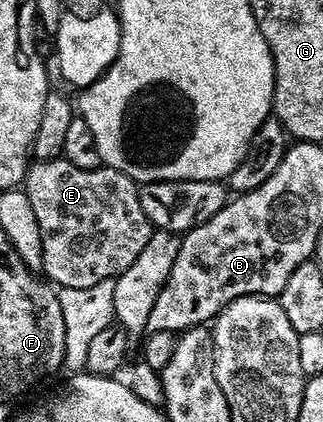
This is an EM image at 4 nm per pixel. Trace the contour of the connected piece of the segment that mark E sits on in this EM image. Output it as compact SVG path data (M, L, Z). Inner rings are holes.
M65 159L35 160L26 170L24 188L28 203L32 203L36 223L40 223L41 272L55 286L64 289L93 287L109 277L119 277L128 271L128 267L132 267L132 263L136 263L136 255L144 251L144 243L148 243L152 232L150 220L144 215L144 207L140 207L138 186L139 182L115 169L81 169Z

